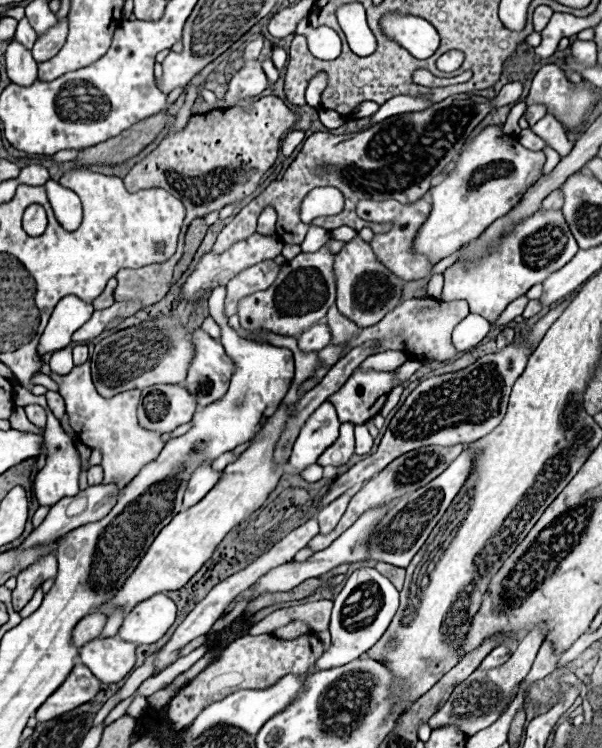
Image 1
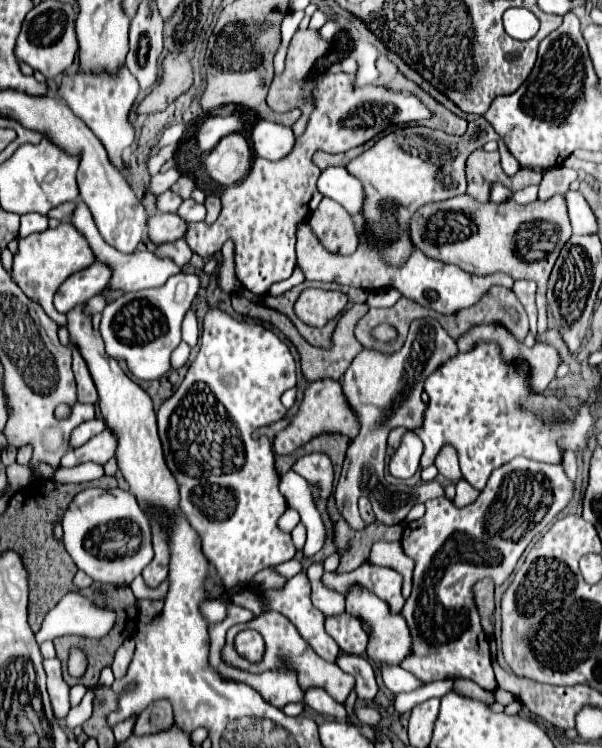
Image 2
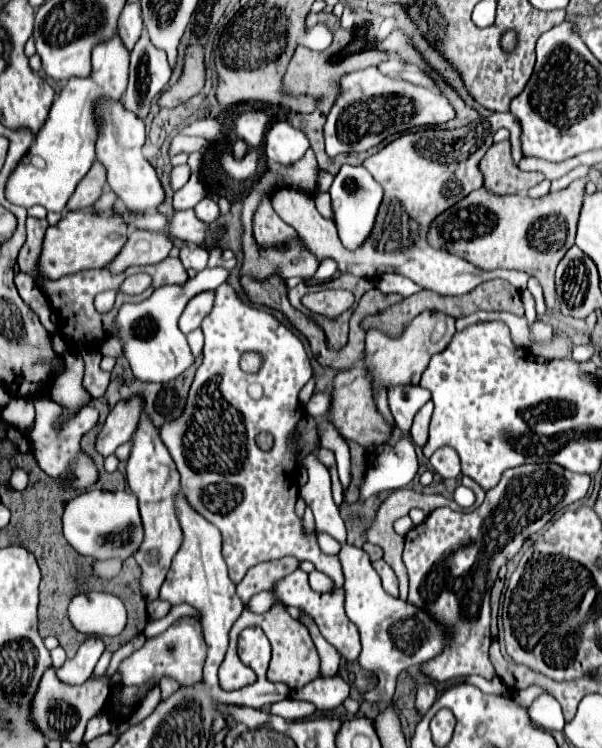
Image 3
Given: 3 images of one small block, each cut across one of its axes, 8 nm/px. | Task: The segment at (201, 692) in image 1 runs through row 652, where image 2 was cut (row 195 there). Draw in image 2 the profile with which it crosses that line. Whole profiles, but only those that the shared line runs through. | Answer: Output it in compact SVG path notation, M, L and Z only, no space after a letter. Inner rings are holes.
M344 72L324 74L318 82L314 82L314 86L310 90L310 98L312 98L314 110L308 118L304 134L296 136L296 144L294 144L292 152L288 156L276 160L276 162L266 162L266 160L254 158L252 170L248 172L248 176L242 182L238 182L236 186L224 190L222 198L220 198L222 200L222 212L220 212L218 220L212 226L208 226L204 222L188 224L188 232L184 236L186 244L190 244L192 252L198 254L200 258L212 258L214 254L220 252L220 248L226 240L232 240L234 242L236 278L252 294L264 296L274 282L290 278L290 274L296 266L296 250L294 250L296 228L298 228L300 222L310 218L310 200L314 198L314 210L316 210L318 202L322 200L322 196L316 192L316 182L312 178L312 154L314 152L316 150L346 152L346 150L374 138L378 132L386 130L388 126L394 126L394 124L402 126L402 124L418 122L418 120L424 120L424 118L430 116L426 106L416 96L392 92L392 90L386 90L386 88L374 86L374 84L364 86L364 88L354 88L352 86L352 76L348 76Z

